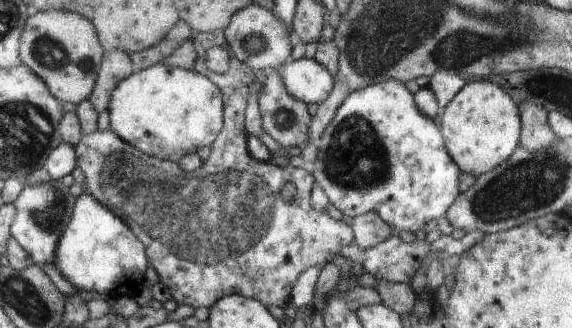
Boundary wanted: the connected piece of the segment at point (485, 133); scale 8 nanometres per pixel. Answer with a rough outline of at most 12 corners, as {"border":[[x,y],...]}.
{"border":[[466,82],[444,108],[448,155],[476,177],[521,139],[516,103]]}

